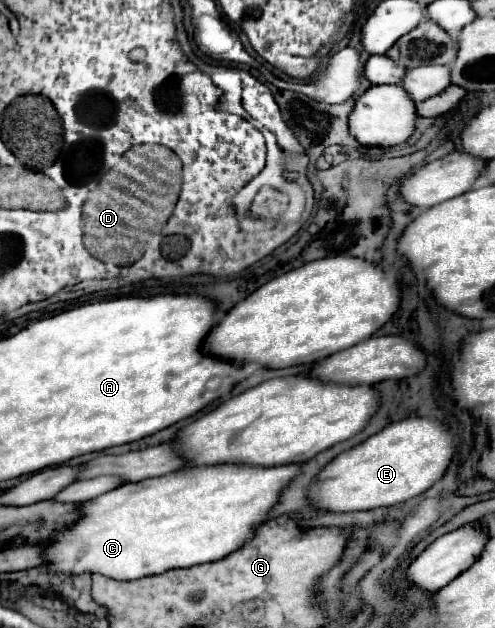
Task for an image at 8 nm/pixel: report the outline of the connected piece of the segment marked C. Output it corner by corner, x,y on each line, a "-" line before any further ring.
213,464
213,466
189,466
173,474
159,478
147,478
141,482
123,484
95,500
83,504
83,516
77,526
59,532
51,548
45,552
44,566
55,572
81,574
99,572
115,580
135,580
151,574
161,574
171,568
189,568
203,562
215,562
227,558
233,550
239,550
253,538
253,530
265,522
265,514
273,510
281,486
289,486
303,464
283,466
255,466
255,464

